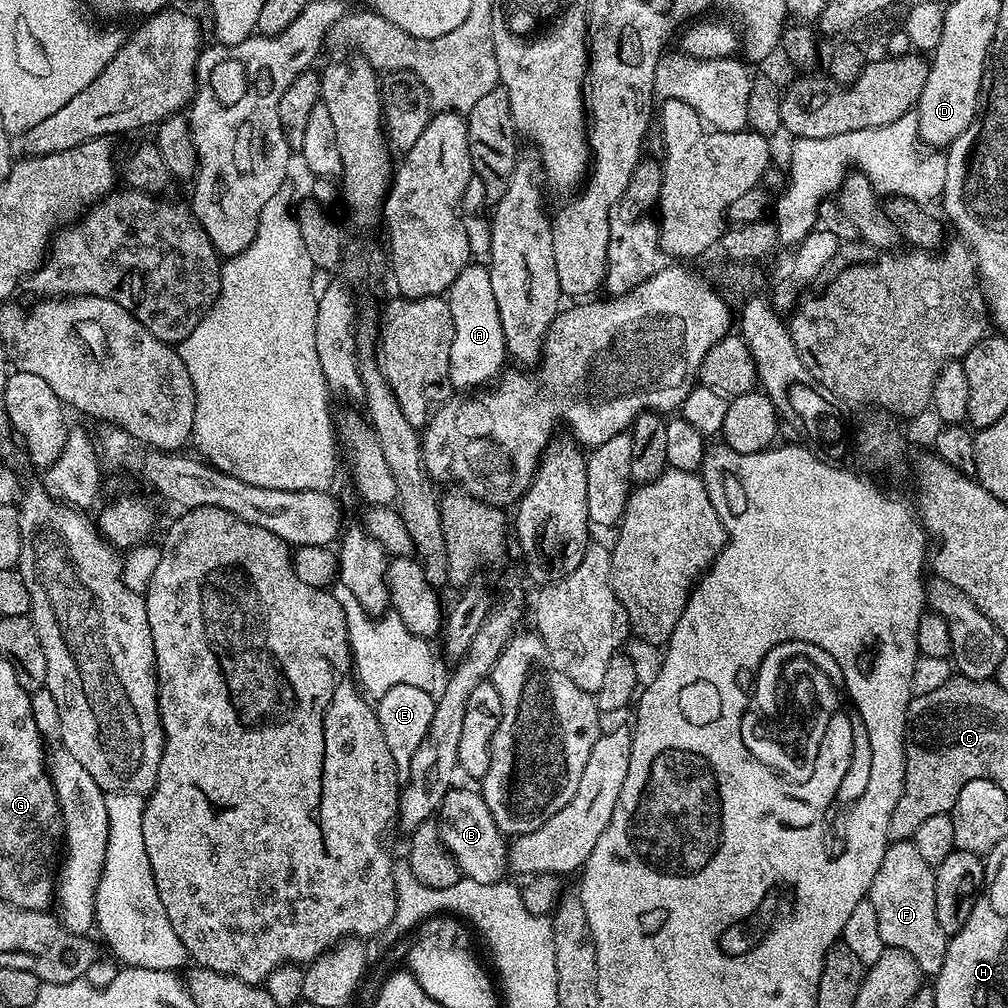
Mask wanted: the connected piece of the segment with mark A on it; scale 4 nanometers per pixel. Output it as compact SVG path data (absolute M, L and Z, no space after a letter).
M469 262L462 274L454 278L447 290L446 299L450 314L454 314L454 346L450 346L450 382L456 390L476 390L472 388L486 383L487 380L495 381L501 375L505 367L504 360L506 361L502 318L498 318L498 302L494 302L494 289L490 286L487 267L480 262Z

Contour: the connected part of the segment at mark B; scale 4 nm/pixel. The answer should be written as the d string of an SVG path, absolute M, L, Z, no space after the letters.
M452 787L440 803L438 823L440 841L458 862L461 877L487 884L499 884L505 879L508 866L506 837L494 822L490 806L486 806L483 795L477 789L475 792L472 788Z

